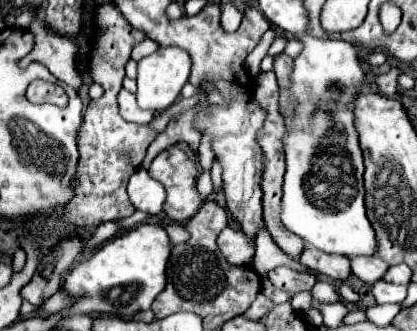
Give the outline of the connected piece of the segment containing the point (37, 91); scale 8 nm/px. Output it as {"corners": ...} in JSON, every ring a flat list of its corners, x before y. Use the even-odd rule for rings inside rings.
{"corners":[[33,81,27,87,27,99,37,105,39,103,51,103,57,107,67,105,67,93,63,91,63,87,55,83,47,83,47,81]]}

